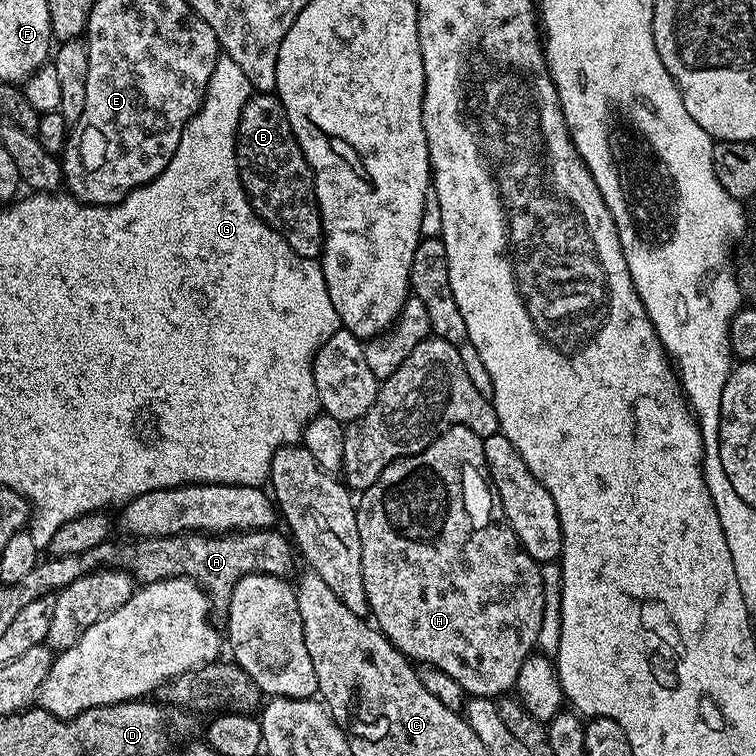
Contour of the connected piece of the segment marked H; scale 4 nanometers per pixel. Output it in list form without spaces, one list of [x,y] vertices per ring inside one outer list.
[[[459,424],[447,428],[433,444],[426,446],[426,450],[413,456],[403,456],[400,460],[387,464],[382,474],[378,474],[374,486],[367,488],[359,497],[356,517],[358,538],[362,542],[362,582],[366,582],[368,611],[380,633],[409,660],[429,664],[450,674],[450,678],[454,678],[454,682],[458,682],[458,686],[462,686],[462,690],[469,697],[500,698],[511,693],[516,686],[518,670],[522,670],[522,662],[526,662],[526,658],[533,655],[537,647],[538,630],[542,626],[542,618],[546,611],[544,576],[540,573],[543,572],[541,565],[537,564],[534,558],[530,558],[530,554],[526,554],[514,530],[504,518],[496,489],[488,479],[488,463],[482,437],[474,434],[474,430]]]

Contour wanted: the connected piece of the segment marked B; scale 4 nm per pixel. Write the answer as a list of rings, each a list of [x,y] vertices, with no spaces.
[[[261,92],[253,94],[246,102],[238,122],[236,161],[244,193],[248,195],[248,201],[260,219],[265,220],[283,238],[294,254],[307,260],[316,260],[324,250],[324,219],[320,216],[320,207],[316,201],[316,183],[312,177],[312,168],[294,138],[294,130],[286,118],[286,110],[279,96]]]

